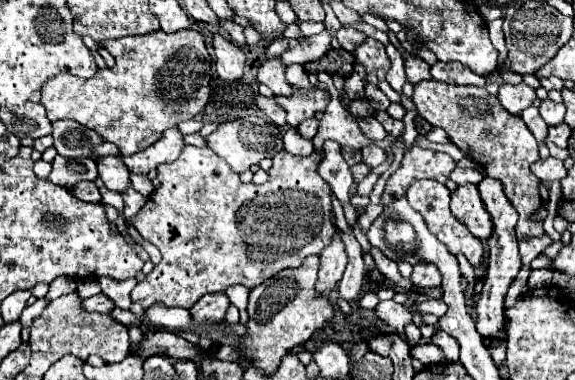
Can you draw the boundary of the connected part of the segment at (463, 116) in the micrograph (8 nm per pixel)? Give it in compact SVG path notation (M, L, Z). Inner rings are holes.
M428 79L414 85L412 101L420 117L436 127L442 127L450 135L452 143L458 145L462 153L466 153L466 157L480 163L486 175L502 181L508 201L520 215L516 237L544 237L546 231L538 221L534 221L536 211L542 207L538 193L540 179L530 171L530 165L538 161L538 143L534 141L534 135L530 133L526 123L520 117L508 113L500 105L498 97L490 95L484 87L458 87Z

